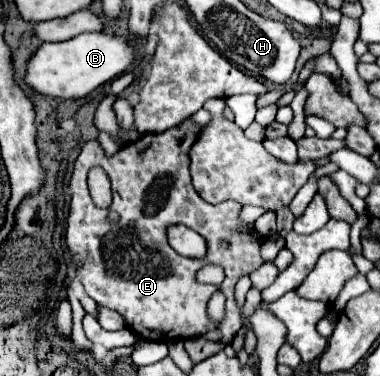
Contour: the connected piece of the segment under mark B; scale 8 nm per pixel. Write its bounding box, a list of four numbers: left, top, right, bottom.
[26,32,136,98]

